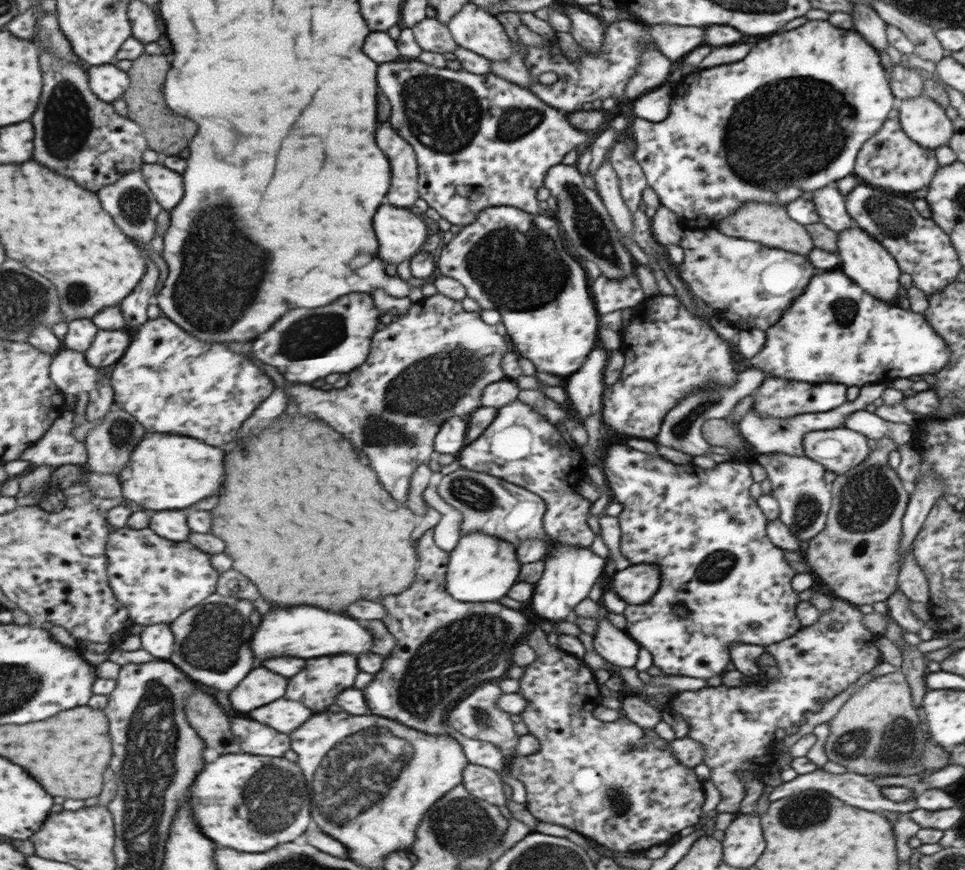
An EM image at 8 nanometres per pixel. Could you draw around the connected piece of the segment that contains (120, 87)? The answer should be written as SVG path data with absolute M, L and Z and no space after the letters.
M115 62L102 66L88 67L91 89L104 102L115 103L125 97L131 87L131 77L128 72L115 66Z

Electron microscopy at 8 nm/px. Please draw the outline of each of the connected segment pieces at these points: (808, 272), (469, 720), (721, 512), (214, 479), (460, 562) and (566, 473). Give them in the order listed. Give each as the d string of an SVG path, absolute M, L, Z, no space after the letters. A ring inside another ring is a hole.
M707 228L684 230L683 238L678 244L683 250L683 260L675 265L678 277L695 297L700 298L707 307L713 310L715 317L726 320L739 330L764 331L779 321L781 313L785 308L789 308L789 304L795 297L805 292L813 274L817 274L819 270L813 267L811 261L804 255L768 247L750 239L733 238L719 232L707 230Z
M494 683L481 684L471 690L471 692L468 692L461 701L458 701L453 706L452 710L449 710L448 716L444 721L445 732L453 729L467 738L490 742L502 751L506 760L517 756L517 750L515 750L517 734L513 732L513 722L511 722L507 712L503 712L503 710L495 706L495 700L501 694L501 689Z
M609 444L605 456L599 465L601 471L605 475L606 490L611 499L619 502L622 506L621 512L617 515L620 529L619 551L623 558L627 559L631 565L633 564L655 564L659 566L661 578L659 588L653 598L639 604L639 606L627 606L625 612L625 632L630 634L641 648L645 648L651 654L652 665L659 667L665 674L681 674L681 676L691 676L691 678L713 678L713 676L723 675L725 666L729 662L731 644L753 644L760 647L776 644L776 642L784 641L786 638L792 637L802 628L799 618L796 614L797 602L803 600L803 593L797 590L797 586L793 586L793 578L797 578L795 568L791 568L791 564L787 564L783 557L784 552L779 546L771 543L768 538L768 523L770 522L761 514L762 510L757 508L755 500L749 498L749 486L753 484L752 476L749 476L747 464L739 464L738 461L723 461L716 463L713 469L703 469L693 465L691 462L687 464L673 464L669 460L655 454L643 454L639 450L631 450L627 446L621 444ZM680 608L685 608L683 617L677 614Z
M148 433L153 434L149 438L145 438L141 442L141 446L135 448L135 452L131 452L131 462L123 468L123 472L117 474L117 480L121 483L121 495L128 500L135 500L137 504L145 506L145 508L151 508L151 510L183 510L183 508L189 508L201 500L207 500L209 496L215 496L219 494L219 490L223 490L223 484L225 484L225 478L227 478L227 472L225 472L225 450L217 448L217 446L211 446L211 444L203 442L201 439L185 437L183 436L169 436L170 433Z
M480 533L461 535L449 553L448 574L445 576L448 594L461 602L495 602L515 584L517 572L519 564L515 560L515 548L509 542Z
M521 402L501 406L485 434L481 433L481 438L464 445L456 454L456 460L467 470L495 474L497 478L505 478L505 482L525 486L525 490L545 498L543 528L553 544L577 549L587 549L591 545L595 534L589 529L587 520L592 503L575 491L577 483L586 480L585 457L575 447L567 445L559 430L529 406Z

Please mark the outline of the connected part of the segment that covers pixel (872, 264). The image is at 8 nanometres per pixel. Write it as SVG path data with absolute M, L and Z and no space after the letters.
M858 227L837 232L837 254L841 258L841 266L838 269L848 275L857 286L875 298L881 298L883 302L895 302L898 298L897 292L901 288L896 259L881 244L875 244L875 239L867 232Z

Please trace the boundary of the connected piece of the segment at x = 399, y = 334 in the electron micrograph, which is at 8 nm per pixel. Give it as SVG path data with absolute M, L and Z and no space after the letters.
M435 293L432 296L421 299L416 303L411 303L409 309L403 314L403 316L398 317L394 322L390 322L382 327L381 330L378 330L376 334L373 334L372 342L369 346L369 354L365 358L365 363L361 366L357 366L356 369L348 372L348 384L347 386L339 389L330 390L317 390L317 388L311 388L311 386L295 386L295 384L285 384L289 386L287 392L295 398L291 400L289 408L284 410L284 416L295 416L295 414L305 414L305 412L315 412L319 414L319 418L331 422L331 426L335 426L335 430L343 432L349 442L353 442L353 446L357 446L357 450L361 450L363 454L367 454L369 458L369 466L373 466L373 470L377 470L377 478L381 478L381 482L385 482L385 490L389 490L389 494L393 494L393 500L405 504L407 502L407 490L409 490L409 478L413 474L413 468L421 466L421 464L427 464L429 456L435 446L433 442L433 436L437 434L437 430L440 430L441 422L451 418L451 416L463 416L467 417L467 414L471 414L475 409L481 406L481 392L487 384L491 382L497 382L499 380L505 380L507 378L500 367L500 360L502 356L507 352L507 342L503 336L499 336L497 332L491 330L491 325L483 324L479 320L479 313L476 311L473 312L463 312L461 310L461 304L455 299L447 298L445 295Z

